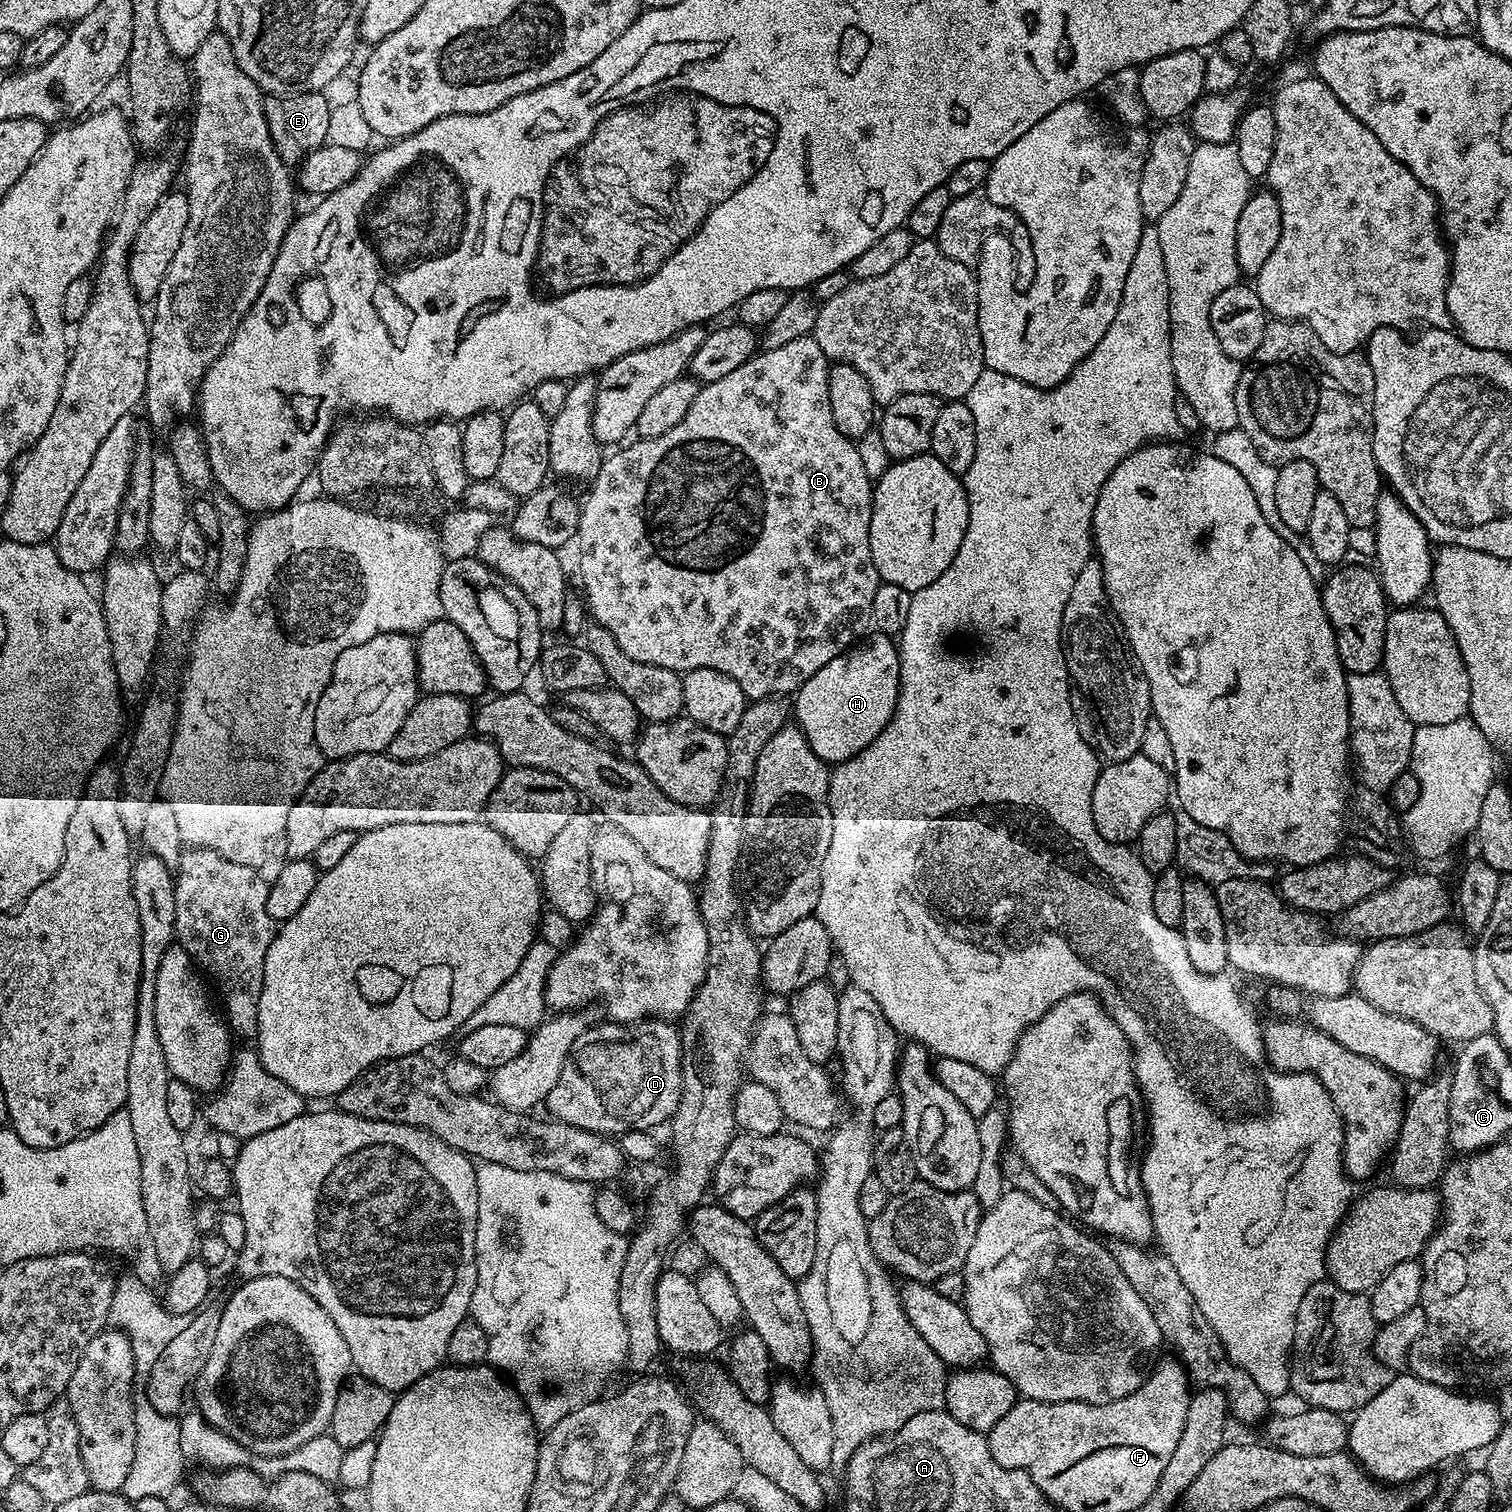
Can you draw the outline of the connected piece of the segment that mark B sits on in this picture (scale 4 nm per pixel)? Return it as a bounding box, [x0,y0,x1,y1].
[578,335,882,701]

